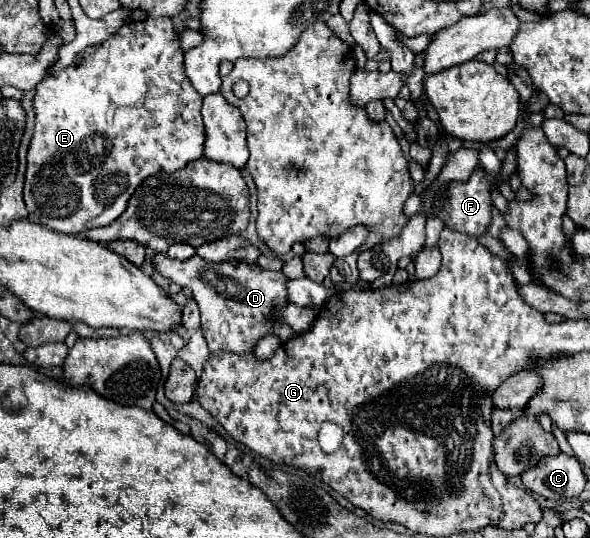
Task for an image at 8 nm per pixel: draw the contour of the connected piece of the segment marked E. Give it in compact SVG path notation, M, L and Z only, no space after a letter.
M147 17L143 21L129 21L123 27L119 27L107 41L95 47L87 47L83 53L77 55L75 63L59 69L55 73L49 73L43 83L37 87L35 95L35 135L29 145L27 153L27 173L25 173L25 205L41 225L67 233L67 235L77 235L83 233L91 227L105 227L107 223L113 223L127 207L127 201L131 199L133 191L143 183L143 179L165 171L165 173L175 173L187 163L201 159L203 157L203 145L205 145L205 127L201 119L201 101L203 97L197 93L197 89L189 83L185 75L185 65L183 65L183 49L179 45L179 33L175 31L173 23L169 17Z

